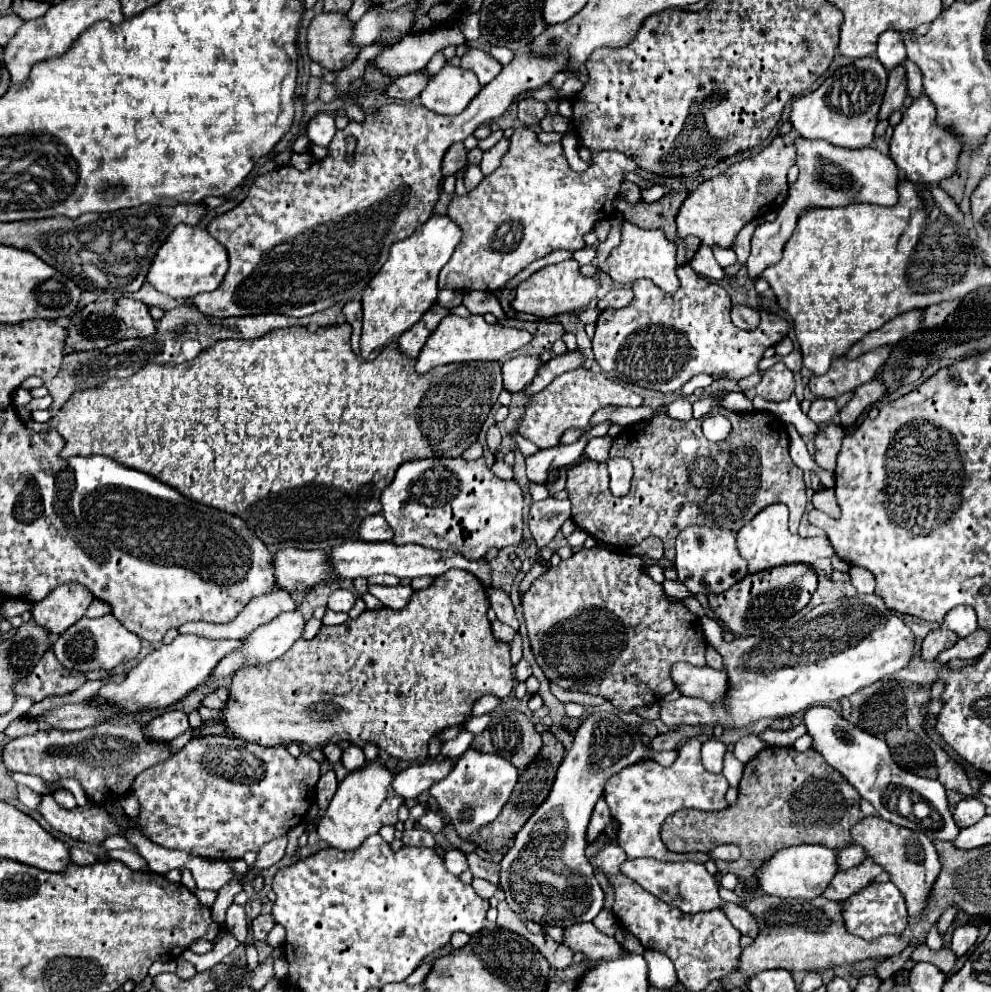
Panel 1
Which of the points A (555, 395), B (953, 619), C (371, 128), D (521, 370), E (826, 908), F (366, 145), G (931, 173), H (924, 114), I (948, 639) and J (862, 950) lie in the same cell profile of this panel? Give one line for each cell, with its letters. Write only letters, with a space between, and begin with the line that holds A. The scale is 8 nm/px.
A
B
C F
D
E J
G H
I

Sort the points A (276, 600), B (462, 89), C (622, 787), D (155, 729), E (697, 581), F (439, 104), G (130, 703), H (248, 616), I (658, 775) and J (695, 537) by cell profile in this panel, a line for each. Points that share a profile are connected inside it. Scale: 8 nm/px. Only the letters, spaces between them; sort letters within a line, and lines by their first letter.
A H
B F
C I
D
E J
G

